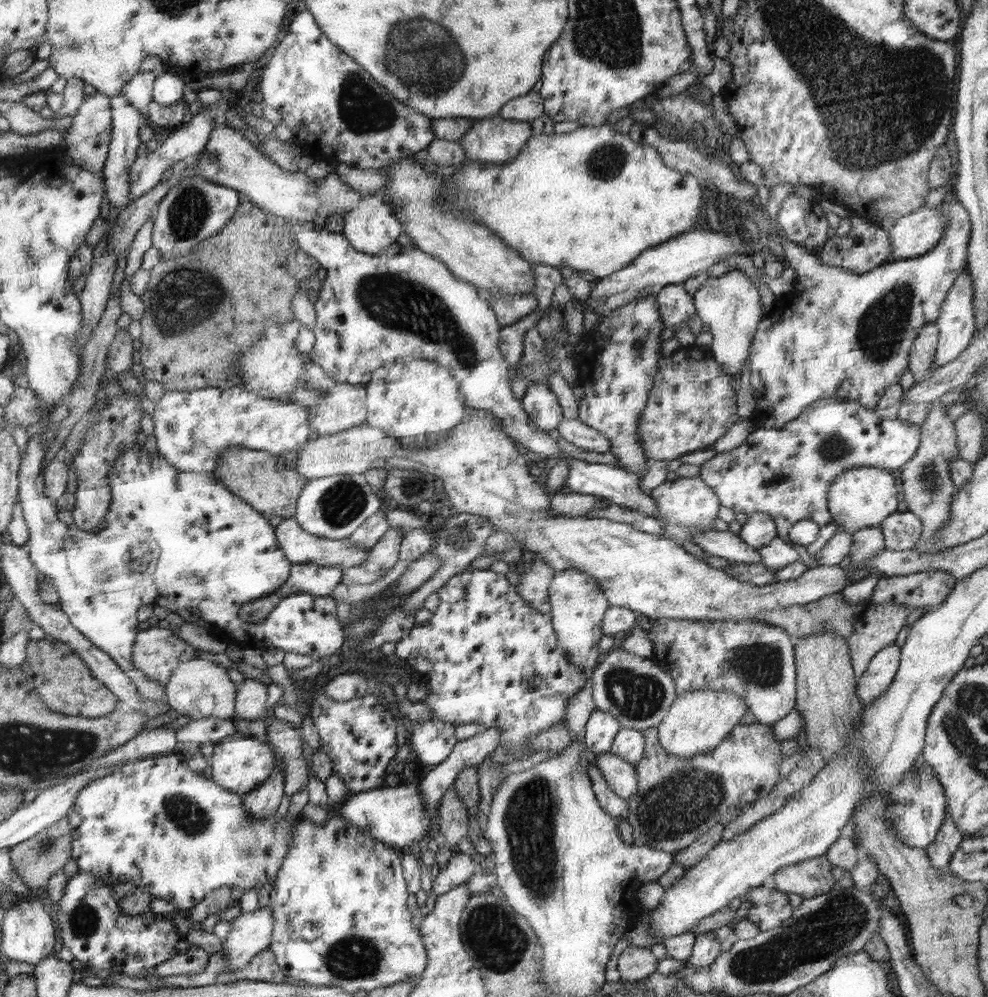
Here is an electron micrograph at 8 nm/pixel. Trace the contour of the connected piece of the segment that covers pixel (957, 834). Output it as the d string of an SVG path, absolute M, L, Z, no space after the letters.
M949 816L944 819L943 826L940 827L939 834L936 835L935 843L927 847L925 852L931 858L935 868L946 870L949 868L950 859L954 852L958 850L966 836L958 830L954 820Z

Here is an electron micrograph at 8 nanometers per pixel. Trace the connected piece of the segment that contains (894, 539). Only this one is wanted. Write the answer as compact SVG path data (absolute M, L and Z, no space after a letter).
M896 512L884 520L882 532L888 550L910 550L922 535L922 520L912 512Z

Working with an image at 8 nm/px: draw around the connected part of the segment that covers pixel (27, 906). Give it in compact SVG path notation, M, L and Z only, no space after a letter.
M18 897L16 904L4 913L2 950L7 960L37 965L48 955L54 954L54 948L59 948L56 944L56 928L38 898L22 900Z

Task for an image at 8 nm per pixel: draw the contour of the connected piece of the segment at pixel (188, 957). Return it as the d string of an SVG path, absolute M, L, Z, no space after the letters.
M189 945L188 949L183 953L172 956L168 960L164 960L162 964L158 964L154 970L148 972L149 978L154 976L184 976L189 974L198 974L206 969L208 965L209 955L206 950L199 946Z

